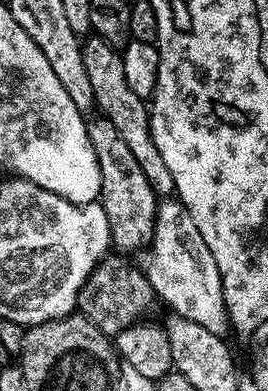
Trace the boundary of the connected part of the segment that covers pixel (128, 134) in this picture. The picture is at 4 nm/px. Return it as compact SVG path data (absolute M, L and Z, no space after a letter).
M95 36L83 39L82 60L86 64L86 72L90 76L90 84L94 88L95 109L103 117L111 120L114 128L118 128L122 140L126 140L126 145L130 147L130 153L134 155L134 160L138 160L142 172L146 172L146 180L150 180L157 195L171 195L175 191L176 185L170 176L170 168L166 168L166 163L162 161L162 156L154 144L152 133L148 127L149 103L145 99L139 98L130 89L130 84L126 84L126 71L122 68L120 55L121 51L117 47L111 46L106 40Z

